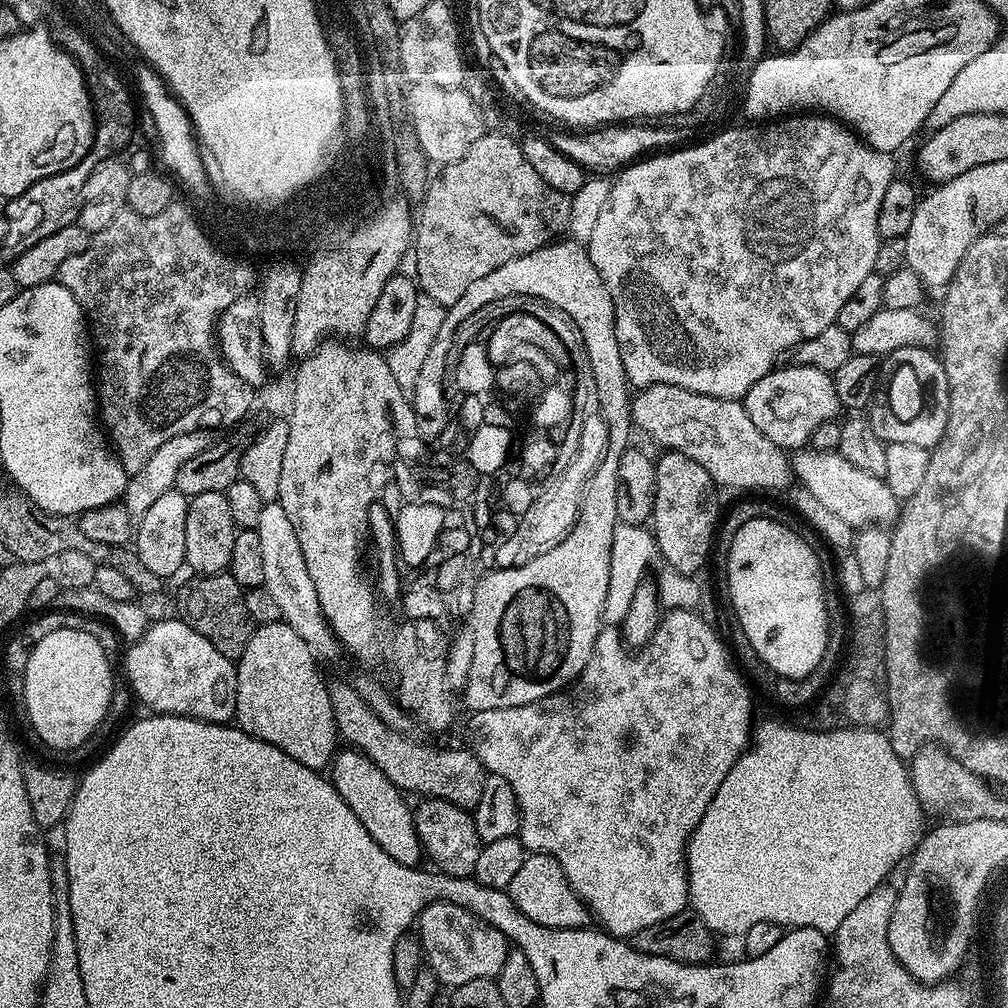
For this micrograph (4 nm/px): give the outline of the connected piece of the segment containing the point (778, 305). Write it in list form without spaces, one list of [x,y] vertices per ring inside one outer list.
[[[788,114],[775,122],[752,127],[756,128],[728,128],[691,146],[649,155],[627,165],[617,175],[621,176],[612,180],[610,198],[606,198],[602,214],[598,214],[598,223],[594,226],[594,234],[590,234],[586,241],[586,247],[590,262],[594,262],[612,299],[622,366],[633,389],[665,384],[718,399],[740,400],[758,378],[777,367],[779,360],[776,359],[783,352],[791,353],[803,340],[822,334],[826,326],[836,323],[838,310],[842,310],[850,294],[854,294],[858,285],[876,272],[874,258],[878,258],[881,241],[878,206],[882,206],[886,186],[890,186],[897,175],[893,153],[873,150],[851,128],[823,114]]]

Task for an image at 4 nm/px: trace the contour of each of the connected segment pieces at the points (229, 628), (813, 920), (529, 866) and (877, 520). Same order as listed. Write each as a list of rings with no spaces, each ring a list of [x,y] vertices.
[[[227,571],[218,572],[215,576],[197,575],[192,579],[196,580],[190,581],[188,589],[180,596],[179,619],[198,630],[198,634],[202,634],[202,638],[209,640],[219,652],[226,654],[226,658],[233,662],[239,660],[254,631],[254,621],[244,601],[245,589]]]
[[[764,720],[755,725],[754,735],[748,751],[743,752],[734,762],[730,774],[718,786],[702,822],[692,832],[688,840],[688,899],[691,911],[697,912],[714,934],[739,937],[754,922],[778,922],[792,928],[813,928],[825,934],[835,934],[842,926],[842,918],[850,910],[858,907],[858,902],[866,898],[889,879],[892,867],[900,859],[907,857],[915,849],[921,835],[920,814],[922,807],[915,794],[909,776],[909,765],[901,760],[894,750],[891,739],[875,727],[830,729],[828,732],[813,731],[808,726],[791,728],[776,720]]]
[[[541,852],[525,855],[518,874],[509,882],[506,891],[512,896],[514,905],[538,926],[551,928],[583,928],[589,923],[590,913],[580,900],[580,895],[570,886],[560,863],[552,856]]]
[[[811,446],[797,451],[791,457],[792,471],[797,481],[801,480],[803,491],[814,494],[826,510],[838,514],[854,530],[865,526],[888,526],[897,519],[898,500],[891,493],[883,476],[860,472],[858,466],[846,462],[839,451],[823,452]]]

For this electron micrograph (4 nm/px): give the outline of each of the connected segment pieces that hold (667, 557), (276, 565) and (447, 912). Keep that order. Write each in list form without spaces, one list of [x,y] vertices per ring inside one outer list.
[[[668,450],[662,455],[665,456],[655,457],[656,485],[650,531],[659,559],[664,559],[671,571],[695,577],[696,571],[709,563],[722,516],[720,500],[716,497],[718,485],[698,462],[686,454]]]
[[[269,501],[264,504],[261,517],[258,518],[256,533],[261,539],[262,586],[273,595],[281,621],[290,626],[317,657],[321,659],[334,657],[338,650],[340,651],[339,640],[325,622],[314,582],[307,573],[298,534],[295,533],[294,526],[291,525],[290,518],[287,517],[286,510],[282,509],[279,501]]]
[[[446,903],[427,904],[422,909],[418,917],[418,935],[427,967],[441,985],[448,988],[478,978],[495,979],[510,950],[508,940],[494,926],[488,925],[462,906]]]

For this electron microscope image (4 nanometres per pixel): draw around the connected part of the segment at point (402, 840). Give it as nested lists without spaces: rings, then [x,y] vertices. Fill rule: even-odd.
[[[348,746],[337,751],[330,765],[332,784],[342,794],[342,802],[354,810],[358,822],[366,826],[366,834],[402,866],[417,867],[422,860],[420,839],[416,833],[416,822],[413,809],[408,808],[405,793],[396,788],[394,782],[386,778],[382,770],[371,761],[371,758],[354,747]],[[344,749],[345,752],[344,752]]]

